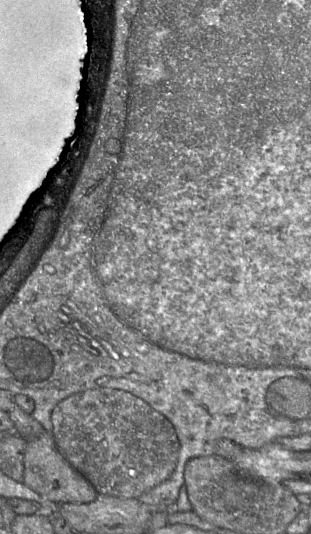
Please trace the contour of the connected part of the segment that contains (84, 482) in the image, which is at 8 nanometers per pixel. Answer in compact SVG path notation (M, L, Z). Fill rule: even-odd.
M46 431L37 438L26 442L23 483L40 495L42 509L47 509L48 505L90 503L98 495L93 485L61 455L56 447L52 433Z

